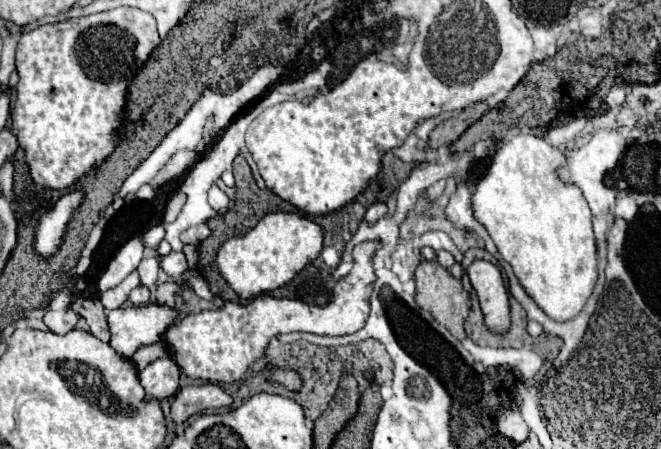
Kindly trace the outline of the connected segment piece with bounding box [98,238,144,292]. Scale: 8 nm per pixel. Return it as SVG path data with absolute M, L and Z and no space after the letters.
M132 238L130 242L126 242L122 246L122 250L112 258L112 262L106 268L106 272L100 276L100 280L98 280L100 292L106 292L108 288L114 288L132 270L136 270L138 264L140 264L140 260L142 260L142 252L144 252L142 238Z

